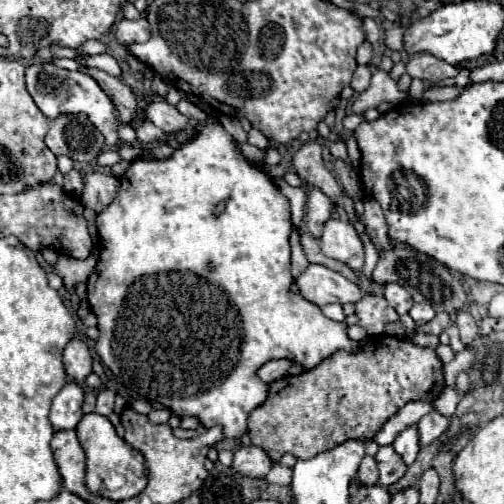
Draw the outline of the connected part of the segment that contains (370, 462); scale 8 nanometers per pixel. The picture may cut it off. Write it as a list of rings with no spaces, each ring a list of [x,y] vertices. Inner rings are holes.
[[[365,456],[361,460],[361,466],[359,466],[359,482],[361,484],[375,484],[379,480],[379,474],[377,474],[377,464],[375,464],[375,458],[373,456]]]

